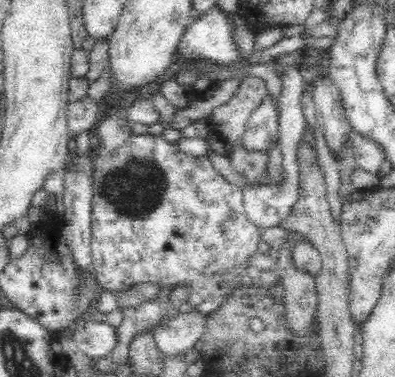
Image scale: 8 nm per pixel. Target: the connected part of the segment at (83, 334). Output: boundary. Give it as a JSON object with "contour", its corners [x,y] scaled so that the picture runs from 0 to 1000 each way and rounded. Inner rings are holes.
{"contour":[[[200,851],[187,902],[210,936],[233,950],[266,947],[294,912],[291,867],[284,854]]]}

